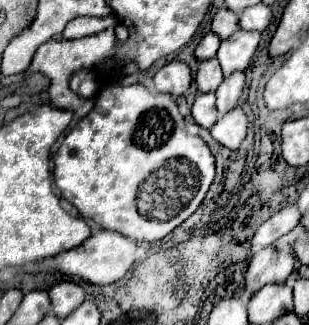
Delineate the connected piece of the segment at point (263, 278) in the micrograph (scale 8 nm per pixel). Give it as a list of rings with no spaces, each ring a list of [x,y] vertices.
[[[275,246],[263,248],[253,254],[249,268],[245,272],[245,288],[253,294],[261,290],[265,284],[285,284],[289,274],[293,272],[293,254],[279,252]]]

